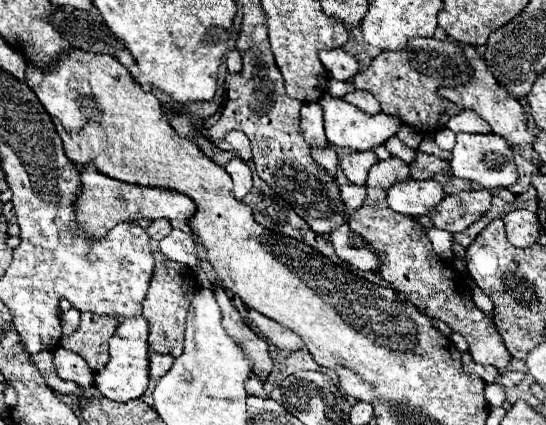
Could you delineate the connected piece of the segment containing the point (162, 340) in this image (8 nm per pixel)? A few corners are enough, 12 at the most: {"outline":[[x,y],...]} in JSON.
{"outline":[[154,252],[142,314],[158,354],[182,354],[198,280]]}

